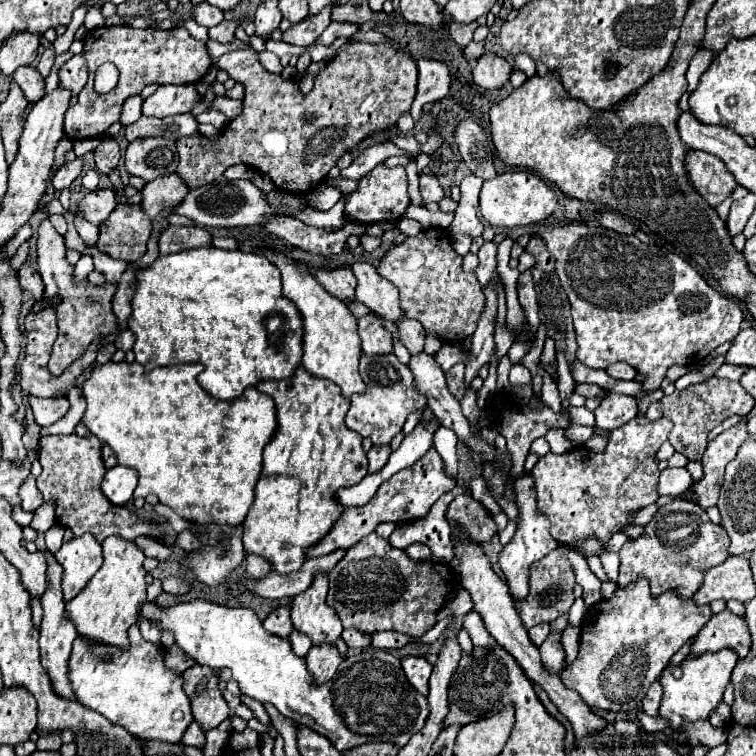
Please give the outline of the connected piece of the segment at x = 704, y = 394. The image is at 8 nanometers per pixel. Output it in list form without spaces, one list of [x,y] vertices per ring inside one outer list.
[[[713,376],[707,382],[693,384],[685,390],[675,390],[671,396],[663,396],[659,404],[663,416],[673,422],[673,430],[669,434],[673,448],[677,452],[683,452],[689,460],[701,460],[707,448],[707,434],[733,414],[749,414],[755,406],[755,400],[741,388],[739,382]]]

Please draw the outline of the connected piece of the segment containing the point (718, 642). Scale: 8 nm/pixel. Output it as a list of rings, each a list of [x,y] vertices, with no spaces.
[[[729,610],[713,614],[711,620],[701,628],[701,632],[691,642],[691,650],[687,658],[697,658],[705,652],[719,652],[723,648],[731,648],[745,658],[751,646],[751,636],[747,622],[741,616],[735,616]]]

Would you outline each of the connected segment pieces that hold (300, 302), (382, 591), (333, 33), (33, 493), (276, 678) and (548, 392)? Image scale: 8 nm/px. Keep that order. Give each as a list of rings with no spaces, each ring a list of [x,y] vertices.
[[[265,254],[283,274],[283,296],[295,302],[305,322],[303,336],[303,368],[315,378],[329,378],[341,388],[341,396],[365,394],[367,386],[359,376],[359,358],[363,354],[361,340],[357,334],[357,318],[347,310],[343,302],[325,292],[325,288],[311,276],[309,270],[299,270],[285,256]]]
[[[369,534],[363,540],[359,540],[355,546],[351,546],[345,558],[329,574],[327,604],[337,612],[345,628],[353,626],[361,630],[363,634],[393,630],[393,632],[407,634],[411,638],[421,638],[425,632],[429,632],[435,626],[437,612],[447,604],[449,596],[459,590],[459,586],[461,582],[457,572],[451,570],[445,562],[439,562],[439,564],[415,562],[407,556],[405,550],[393,548],[389,540],[379,538],[377,534]]]
[[[331,22],[329,28],[317,38],[317,44],[329,46],[335,38],[349,38],[359,30],[359,24],[353,22]]]
[[[29,474],[27,480],[21,484],[19,496],[23,498],[21,506],[23,506],[27,512],[35,512],[35,510],[43,504],[43,496],[41,496],[41,492],[39,492],[37,486],[35,486],[35,476],[33,476],[33,474]]]
[[[203,598],[177,602],[173,606],[145,602],[139,608],[139,618],[149,620],[151,624],[159,626],[163,632],[173,632],[175,644],[197,664],[211,666],[215,670],[229,668],[233,672],[233,680],[239,684],[243,694],[259,702],[271,702],[283,716],[291,718],[297,724],[309,726],[321,736],[327,736],[339,752],[357,748],[367,742],[393,742],[397,746],[405,746],[429,716],[427,698],[407,682],[401,668],[401,660],[385,650],[365,650],[361,654],[349,656],[339,664],[337,674],[333,676],[331,682],[325,682],[315,688],[313,678],[305,668],[305,658],[295,656],[287,640],[265,632],[261,620],[249,608],[227,608],[227,606],[207,602]]]
[[[541,362],[537,365],[537,372],[543,378],[541,389],[541,399],[552,410],[559,412],[562,410],[561,398],[557,382],[552,380],[550,375],[545,371]]]

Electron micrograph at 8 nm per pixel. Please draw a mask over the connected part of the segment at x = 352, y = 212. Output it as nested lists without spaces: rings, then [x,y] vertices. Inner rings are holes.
[[[383,164],[375,166],[367,176],[359,180],[359,188],[347,196],[345,204],[345,214],[351,220],[363,222],[363,224],[373,224],[373,222],[397,222],[407,206],[411,204],[408,194],[408,181],[405,168],[397,166],[387,168]]]

